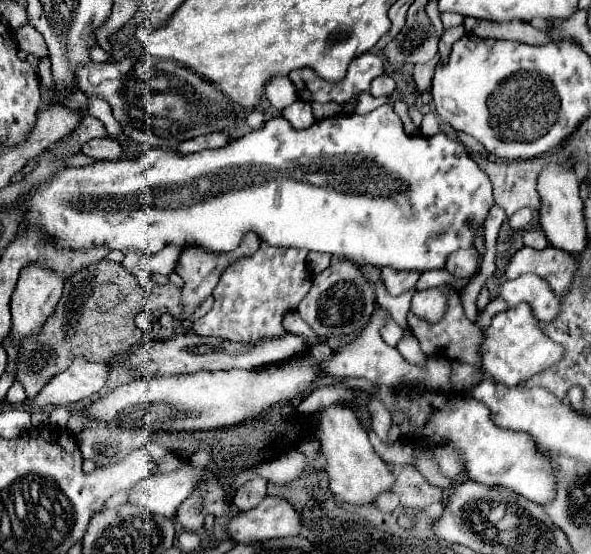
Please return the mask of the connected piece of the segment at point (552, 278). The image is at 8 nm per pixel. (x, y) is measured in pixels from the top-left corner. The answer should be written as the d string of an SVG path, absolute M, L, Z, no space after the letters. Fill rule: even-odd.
M524 246L516 250L506 268L506 278L518 278L522 274L536 274L548 282L552 292L566 294L568 286L574 278L574 258L558 248L544 248L536 250L530 246Z

